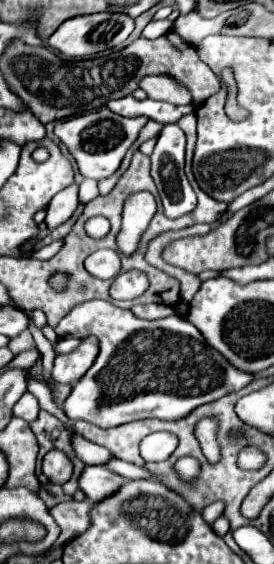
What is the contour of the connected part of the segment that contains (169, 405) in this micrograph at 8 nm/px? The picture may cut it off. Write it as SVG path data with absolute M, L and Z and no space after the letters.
M92 299L74 305L68 311L68 315L56 325L54 331L60 339L68 335L79 339L94 335L100 341L100 353L94 365L78 383L74 383L72 393L66 397L62 405L66 417L72 421L82 419L98 427L118 427L120 423L150 419L150 417L162 419L162 421L178 421L188 417L196 407L204 403L210 403L228 393L240 391L254 379L248 373L240 373L238 369L232 369L232 365L228 365L228 361L204 341L202 333L196 327L192 327L190 323L186 323L176 315L156 319L156 321L146 321L146 319L134 317L130 309L120 309L110 301Z

